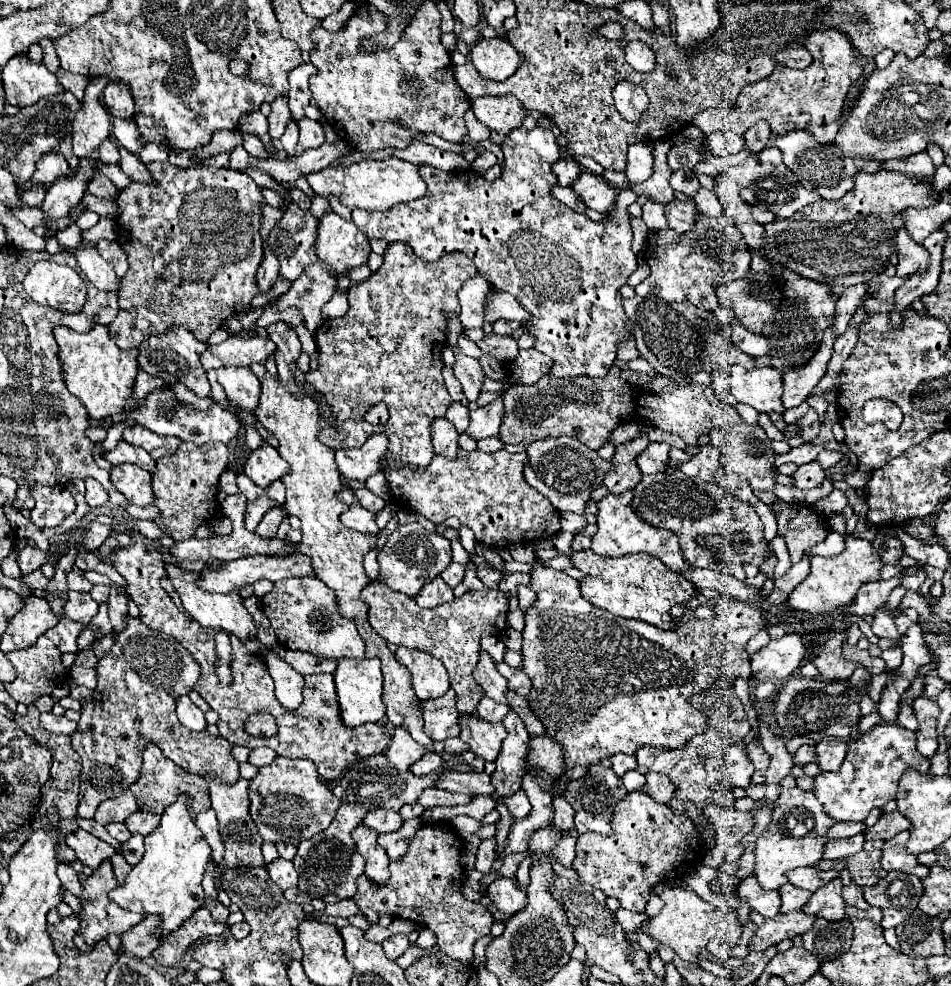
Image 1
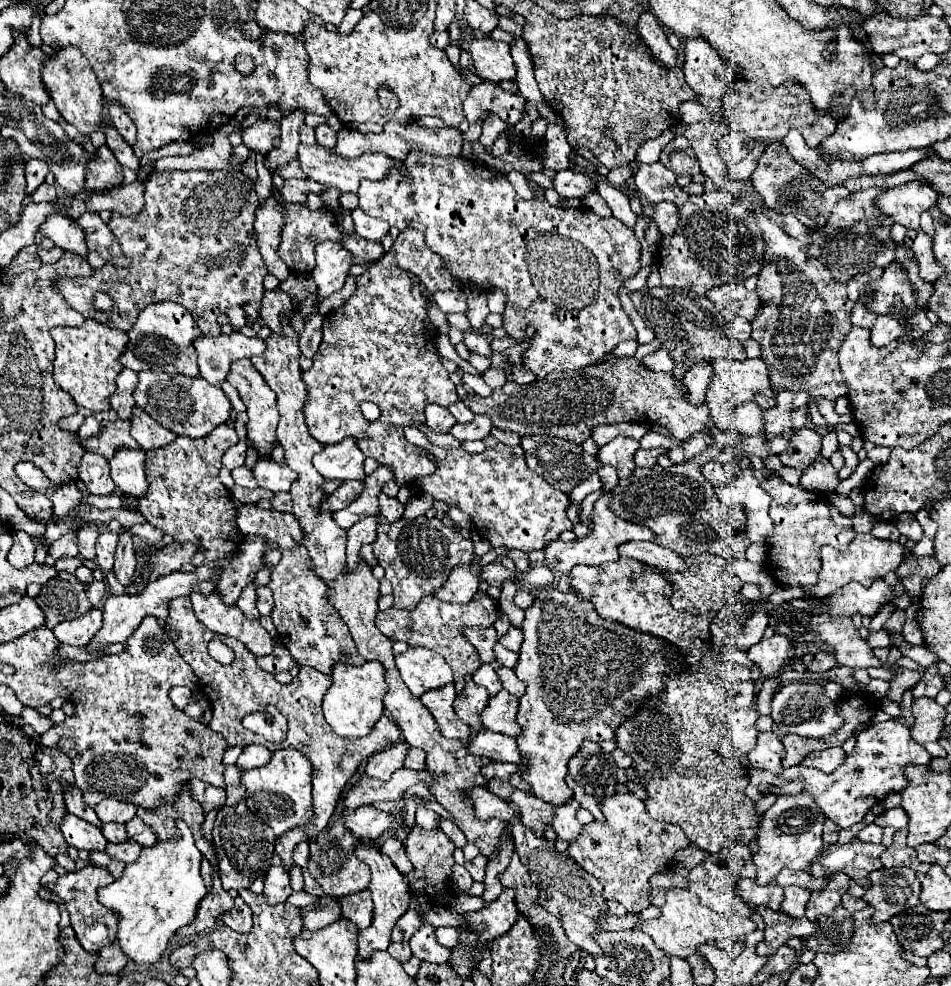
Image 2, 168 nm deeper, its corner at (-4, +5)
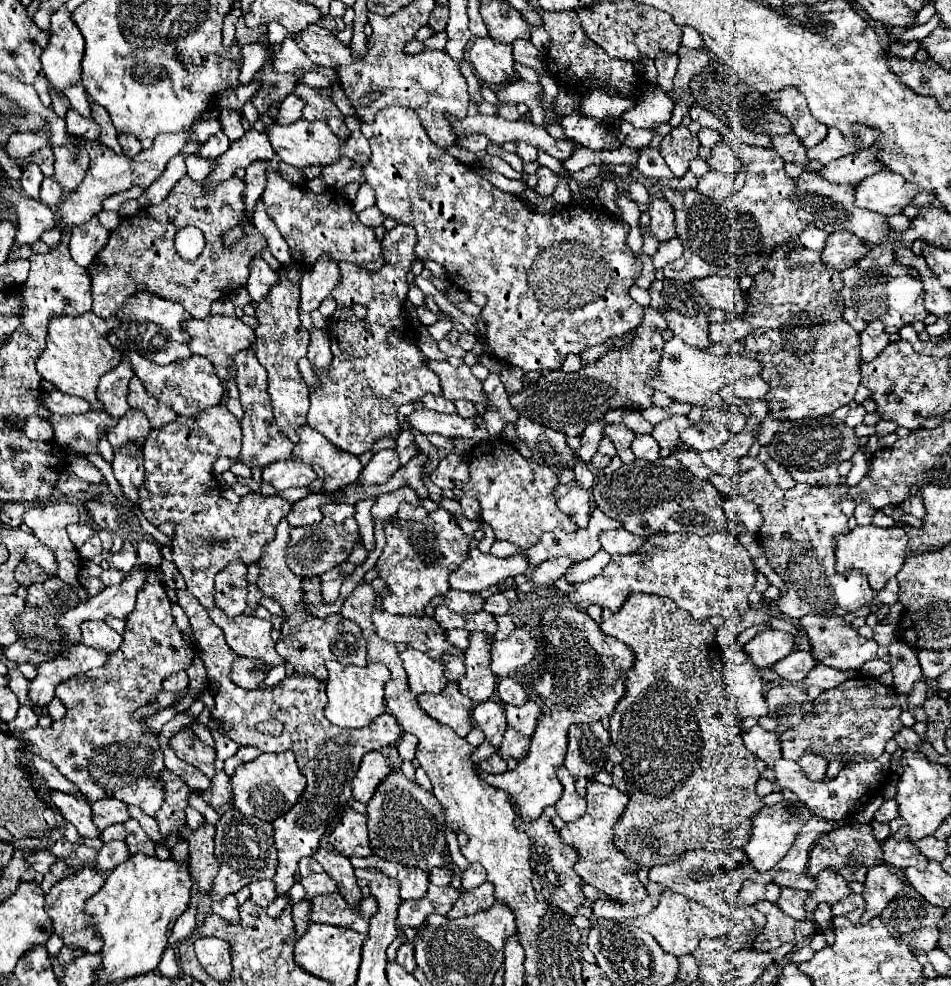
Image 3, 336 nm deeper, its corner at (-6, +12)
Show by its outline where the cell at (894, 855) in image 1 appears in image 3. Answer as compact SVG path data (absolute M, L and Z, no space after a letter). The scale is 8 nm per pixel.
M900 828L894 832L886 842L882 842L882 852L884 852L884 864L896 866L896 868L926 868L928 858L918 852L918 848L908 840L908 830Z

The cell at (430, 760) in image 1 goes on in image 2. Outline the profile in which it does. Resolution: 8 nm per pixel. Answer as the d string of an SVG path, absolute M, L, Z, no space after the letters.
M410 747L410 755L406 757L406 763L404 763L404 767L408 767L408 769L416 769L416 771L420 771L420 769L426 769L426 751Z

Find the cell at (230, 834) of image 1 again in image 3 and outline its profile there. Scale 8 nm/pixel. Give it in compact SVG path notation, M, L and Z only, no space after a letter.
M228 810L216 826L214 844L216 844L214 854L218 858L220 870L212 880L212 890L208 892L210 900L222 900L230 894L236 894L252 880L272 878L276 872L276 846L272 840L272 826L264 824L262 820L244 816L242 812Z

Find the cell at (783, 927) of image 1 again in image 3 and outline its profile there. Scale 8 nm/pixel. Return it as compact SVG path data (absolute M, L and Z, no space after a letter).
M756 902L754 904L764 916L766 916L766 926L764 930L756 936L752 948L758 952L768 952L774 950L778 946L782 946L784 942L802 942L804 938L816 934L816 926L812 922L796 922L790 916L786 916L784 912L780 912L780 908L776 908L776 904L772 902Z

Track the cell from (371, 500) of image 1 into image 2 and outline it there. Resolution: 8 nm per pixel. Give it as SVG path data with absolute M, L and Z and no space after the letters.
M384 493L378 495L380 499L380 515L386 519L386 521L398 521L404 513L404 505L398 503L394 497L388 497Z

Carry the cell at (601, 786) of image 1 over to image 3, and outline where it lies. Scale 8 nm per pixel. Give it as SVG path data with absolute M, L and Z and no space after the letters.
M602 722L592 724L572 724L568 732L568 752L566 768L574 778L592 778L594 772L604 768L606 746L610 744L610 734L604 730Z

